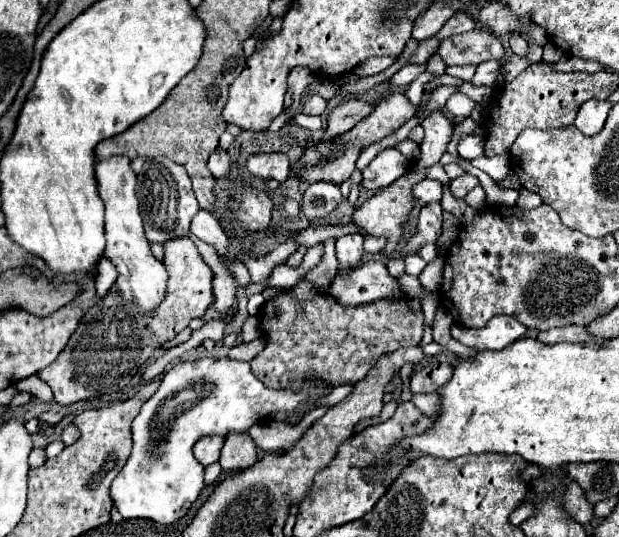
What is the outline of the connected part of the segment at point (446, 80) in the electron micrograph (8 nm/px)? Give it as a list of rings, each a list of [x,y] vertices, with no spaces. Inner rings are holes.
[[[446,73],[442,76],[437,77],[434,81],[426,83],[424,85],[424,90],[433,90],[439,86],[460,86],[463,83],[460,79],[454,78]]]

